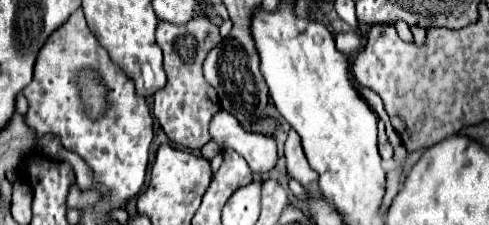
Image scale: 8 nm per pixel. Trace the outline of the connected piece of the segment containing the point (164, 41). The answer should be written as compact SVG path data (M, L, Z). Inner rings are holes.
M196 16L184 26L162 20L156 28L156 44L164 52L164 70L168 82L154 94L154 116L166 136L174 144L188 150L200 150L206 142L212 140L208 128L214 114L220 110L220 102L216 90L202 76L202 62L220 40L218 26L212 24L206 16Z

